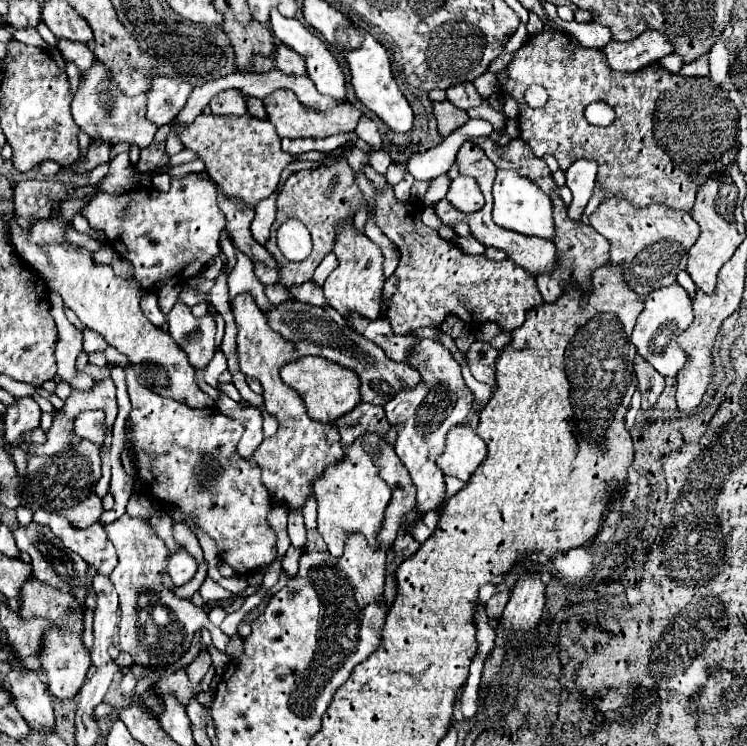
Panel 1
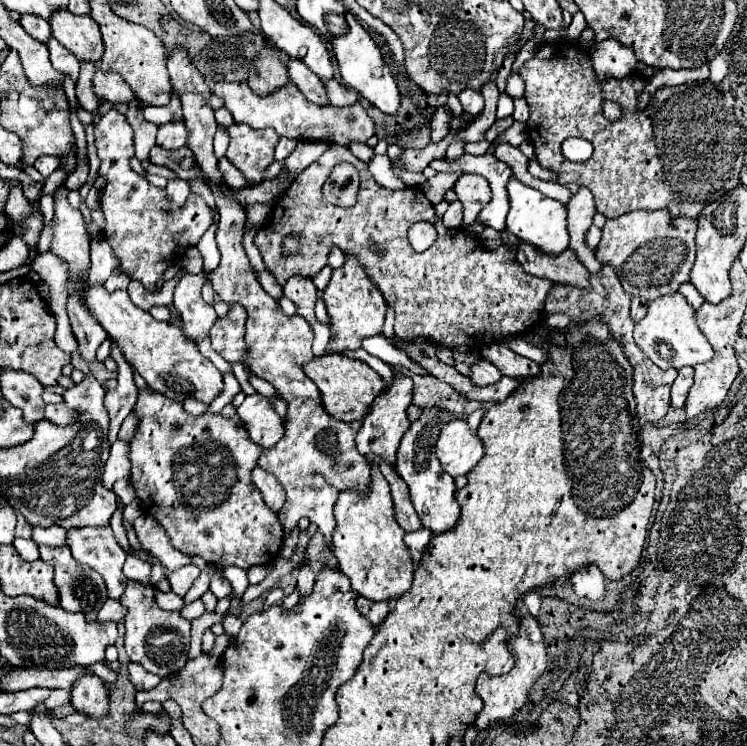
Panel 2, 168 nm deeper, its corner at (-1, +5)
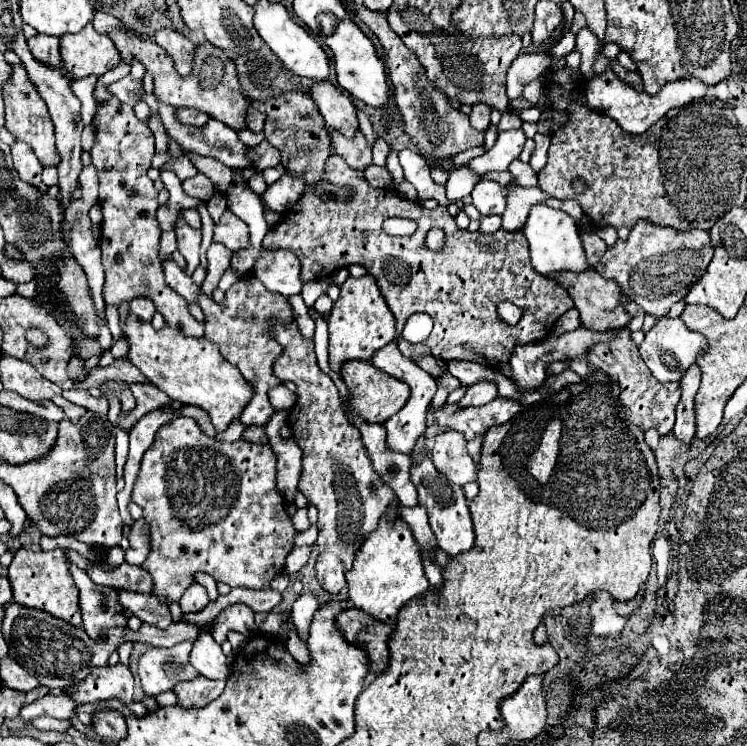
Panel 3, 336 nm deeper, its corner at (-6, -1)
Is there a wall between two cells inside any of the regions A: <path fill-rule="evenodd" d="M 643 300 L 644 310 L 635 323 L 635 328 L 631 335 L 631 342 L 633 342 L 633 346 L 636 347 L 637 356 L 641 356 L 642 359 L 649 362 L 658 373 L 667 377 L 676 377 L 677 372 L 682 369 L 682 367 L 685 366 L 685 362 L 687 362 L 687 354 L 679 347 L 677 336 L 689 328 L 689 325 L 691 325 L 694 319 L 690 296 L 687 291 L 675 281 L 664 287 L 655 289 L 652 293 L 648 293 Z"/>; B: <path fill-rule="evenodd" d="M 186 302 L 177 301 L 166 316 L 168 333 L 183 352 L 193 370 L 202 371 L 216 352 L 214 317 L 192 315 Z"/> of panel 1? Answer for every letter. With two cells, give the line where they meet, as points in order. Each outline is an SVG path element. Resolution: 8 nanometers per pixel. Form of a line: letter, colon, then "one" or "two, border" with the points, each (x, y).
A: one
B: one

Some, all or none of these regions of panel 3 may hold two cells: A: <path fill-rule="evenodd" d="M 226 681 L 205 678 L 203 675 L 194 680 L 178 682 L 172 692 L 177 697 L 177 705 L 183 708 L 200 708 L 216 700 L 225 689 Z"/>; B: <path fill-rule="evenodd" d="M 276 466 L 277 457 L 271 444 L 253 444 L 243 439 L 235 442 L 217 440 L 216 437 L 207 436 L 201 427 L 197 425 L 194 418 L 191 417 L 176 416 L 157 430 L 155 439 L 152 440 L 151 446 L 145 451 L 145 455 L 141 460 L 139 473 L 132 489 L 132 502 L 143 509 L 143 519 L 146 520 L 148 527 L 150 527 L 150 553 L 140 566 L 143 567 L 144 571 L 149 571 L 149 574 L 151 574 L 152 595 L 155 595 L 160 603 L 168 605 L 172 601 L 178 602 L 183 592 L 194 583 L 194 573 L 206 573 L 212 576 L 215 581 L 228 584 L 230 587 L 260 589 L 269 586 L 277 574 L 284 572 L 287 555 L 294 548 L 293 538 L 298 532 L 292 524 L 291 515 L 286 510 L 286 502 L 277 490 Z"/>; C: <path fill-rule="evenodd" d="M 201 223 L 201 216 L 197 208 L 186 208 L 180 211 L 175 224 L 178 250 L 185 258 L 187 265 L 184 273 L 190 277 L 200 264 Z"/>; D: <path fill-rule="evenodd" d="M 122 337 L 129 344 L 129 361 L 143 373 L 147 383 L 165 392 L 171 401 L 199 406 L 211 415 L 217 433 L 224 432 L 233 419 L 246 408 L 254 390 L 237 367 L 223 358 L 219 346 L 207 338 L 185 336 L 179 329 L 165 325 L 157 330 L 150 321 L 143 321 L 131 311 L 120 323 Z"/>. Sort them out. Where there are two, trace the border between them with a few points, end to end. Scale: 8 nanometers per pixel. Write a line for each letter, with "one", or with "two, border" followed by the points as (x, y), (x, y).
A: one
B: one
C: two, border (180, 212), (180, 215), (192, 227), (200, 229)
D: one

